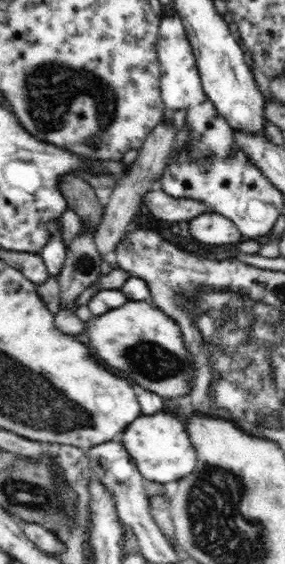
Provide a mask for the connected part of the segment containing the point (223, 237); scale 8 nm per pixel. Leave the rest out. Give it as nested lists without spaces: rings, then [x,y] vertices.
[[[213,212],[199,214],[195,220],[191,218],[187,222],[187,226],[189,226],[189,230],[185,230],[185,234],[191,232],[191,236],[195,240],[205,242],[205,244],[229,244],[232,246],[245,239],[231,220]]]

